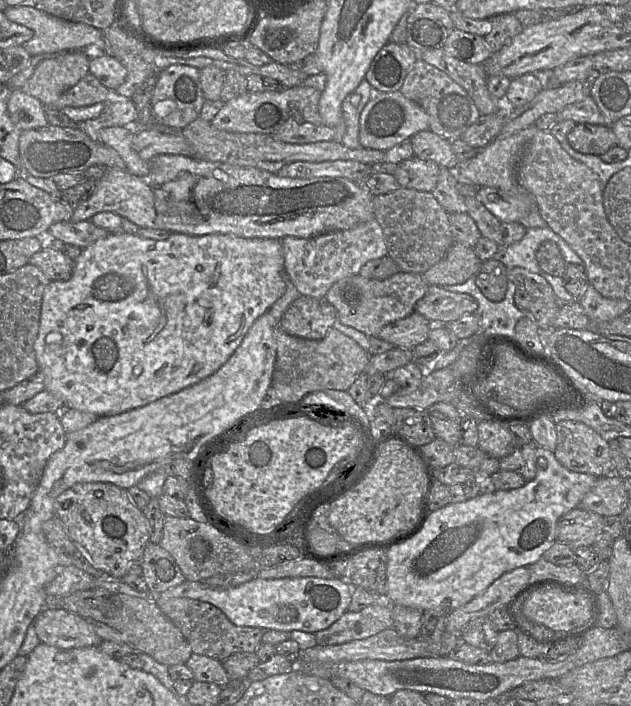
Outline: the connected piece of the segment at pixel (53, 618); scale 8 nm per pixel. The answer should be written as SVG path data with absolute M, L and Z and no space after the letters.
M44 608L33 625L40 642L61 650L97 647L103 640L83 617L58 608Z

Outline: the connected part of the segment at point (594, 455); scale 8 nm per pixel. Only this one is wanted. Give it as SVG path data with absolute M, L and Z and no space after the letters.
M562 420L556 423L556 447L554 455L558 462L570 471L586 473L597 478L614 473L609 443L584 423Z

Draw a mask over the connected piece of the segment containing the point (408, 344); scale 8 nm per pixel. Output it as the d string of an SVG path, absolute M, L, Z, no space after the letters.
M414 311L410 316L385 326L378 337L395 347L412 350L426 341L433 324Z

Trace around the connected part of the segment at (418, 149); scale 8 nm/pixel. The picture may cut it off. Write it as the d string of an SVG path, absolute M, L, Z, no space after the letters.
M430 130L421 131L410 138L414 156L431 160L440 167L450 170L458 168L457 158L452 150L451 141L438 136Z

